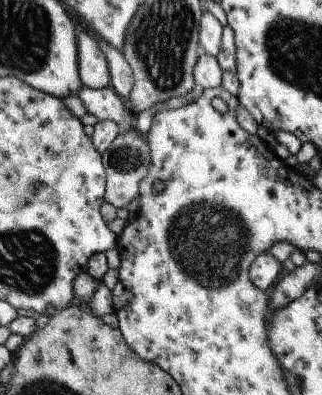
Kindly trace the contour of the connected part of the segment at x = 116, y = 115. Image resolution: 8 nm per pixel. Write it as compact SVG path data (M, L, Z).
M80 84L76 95L85 112L93 115L97 121L111 120L115 125L132 125L134 114L126 102L115 94L109 86L103 89L91 89Z

